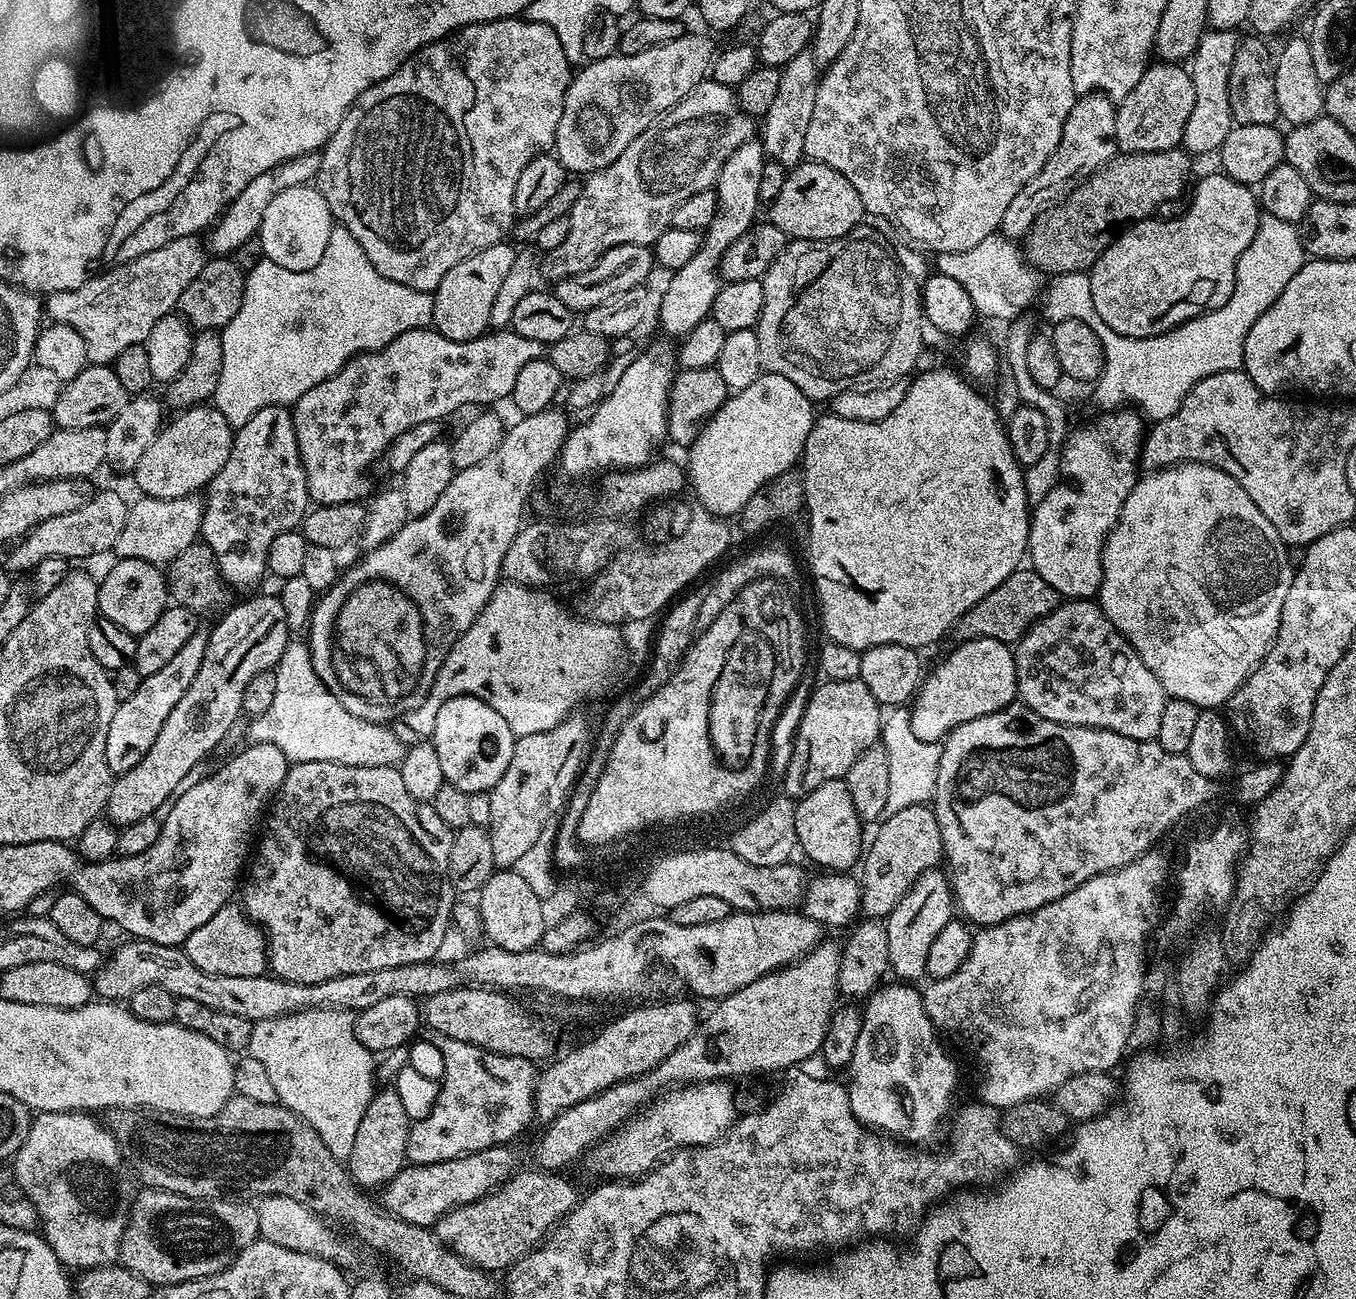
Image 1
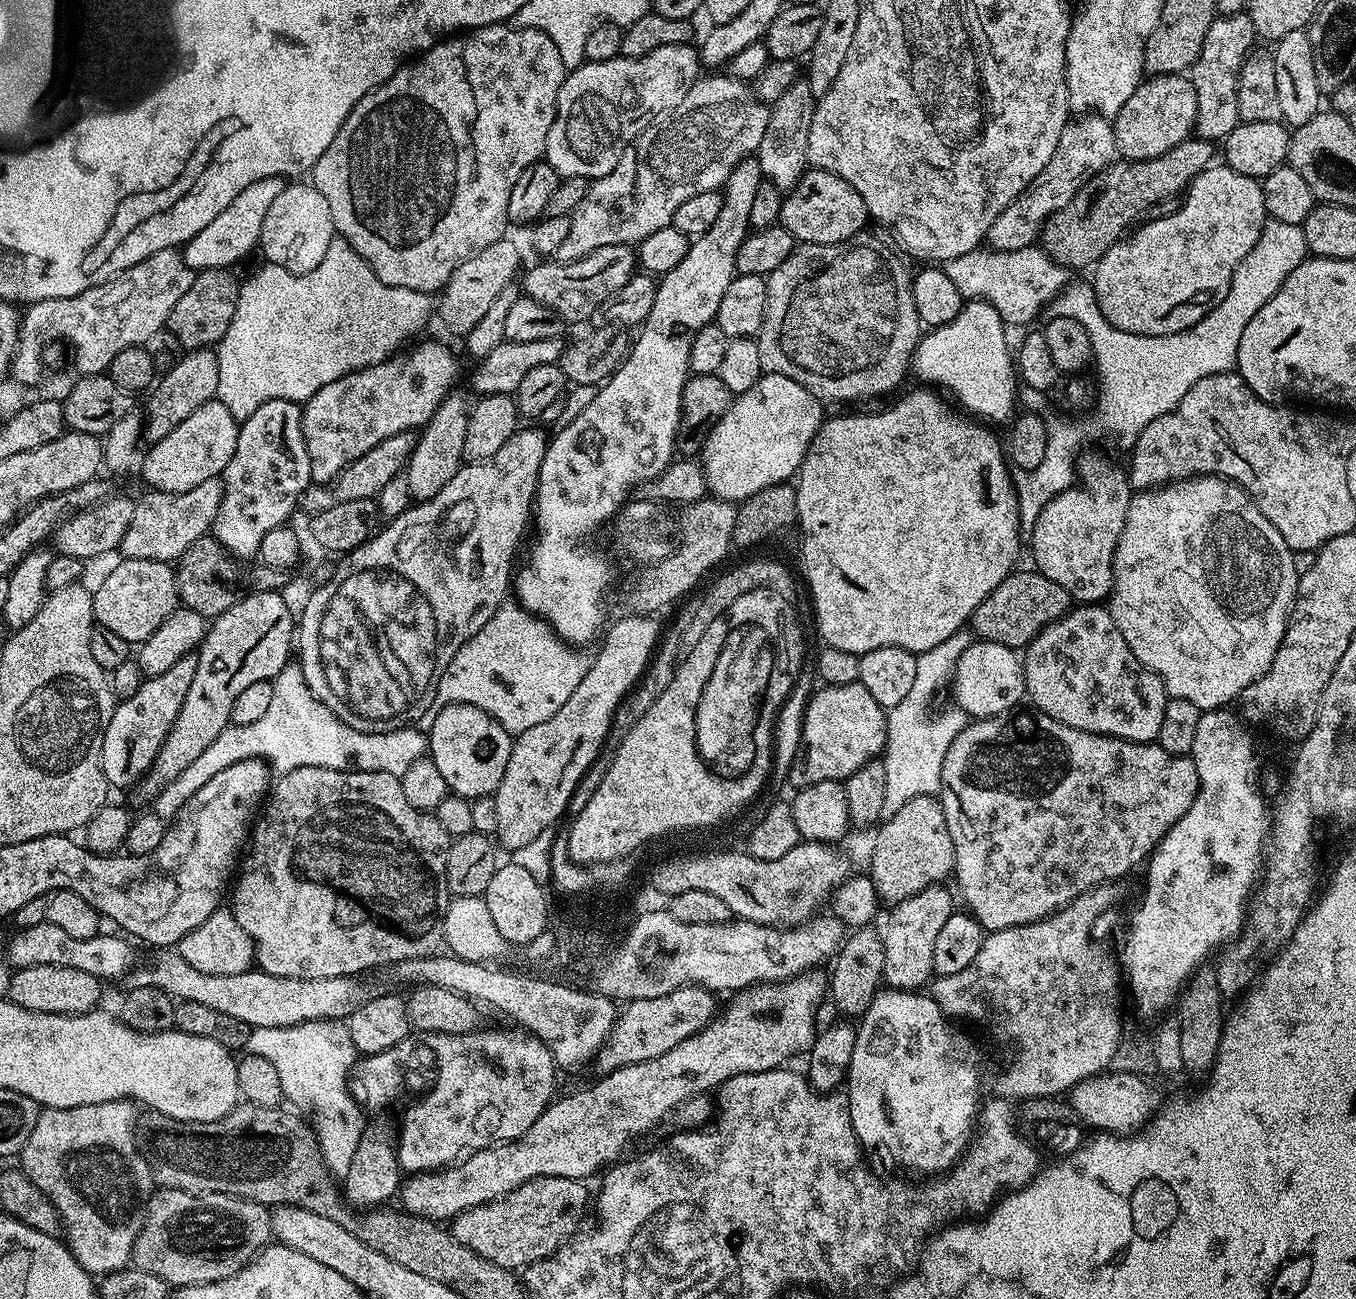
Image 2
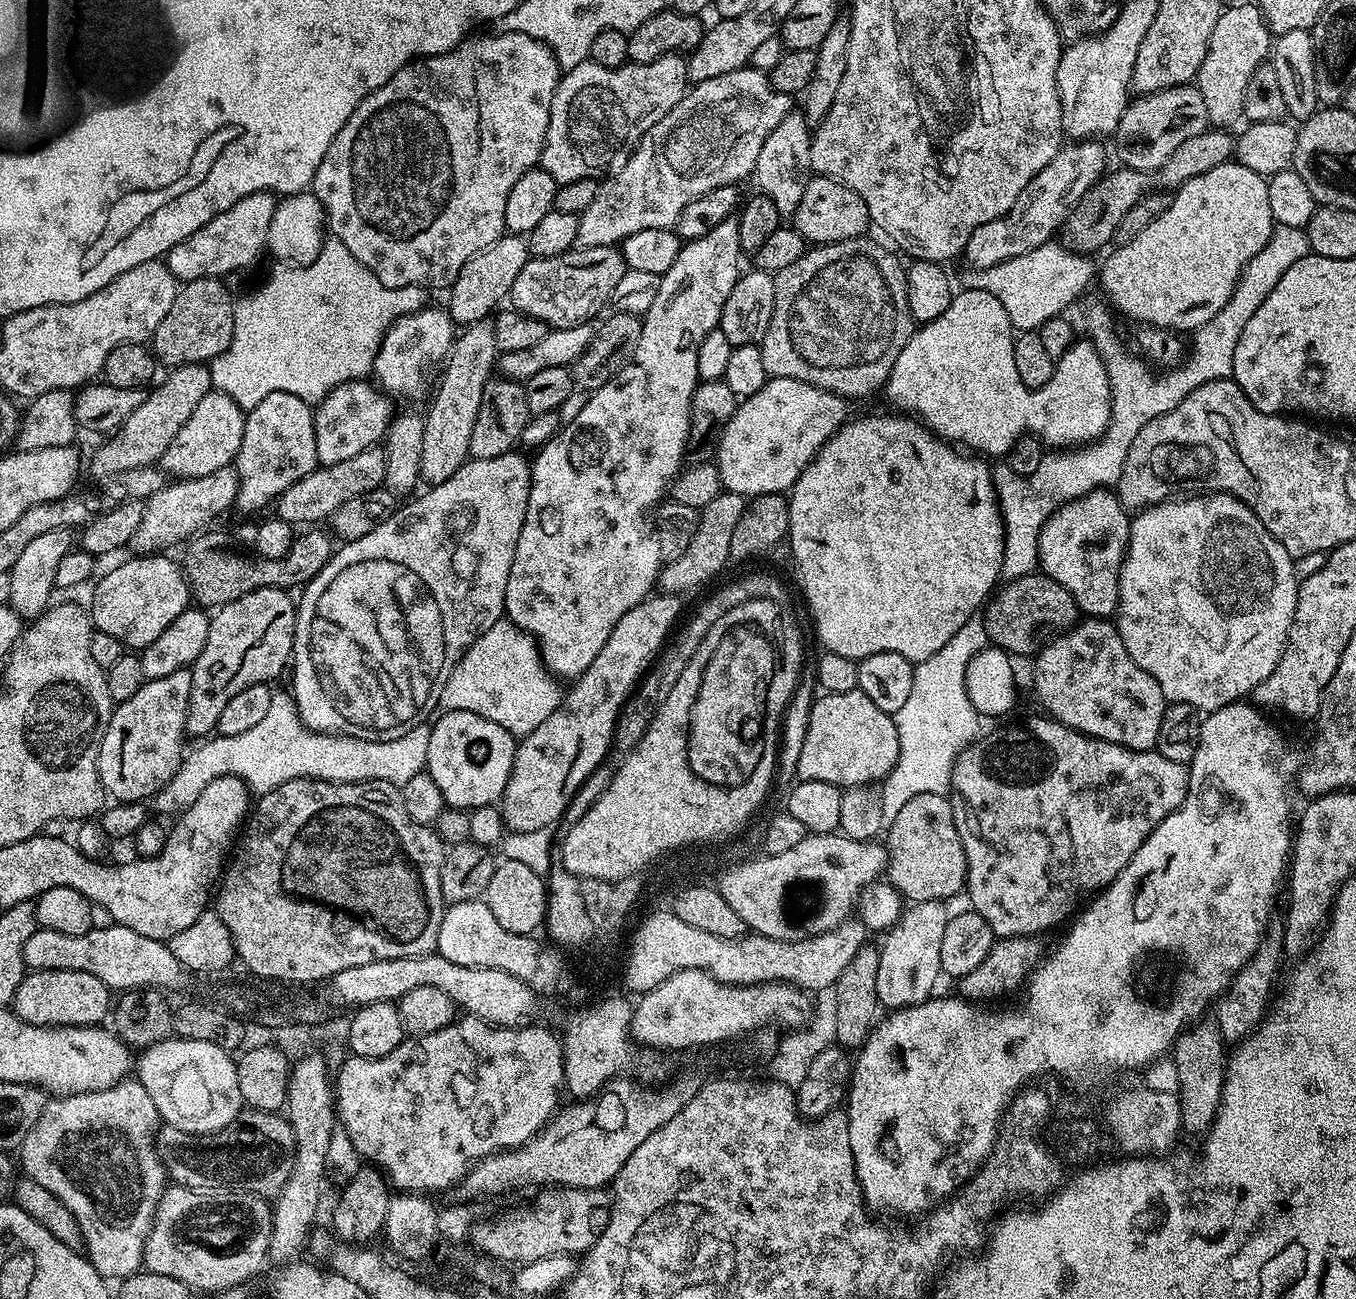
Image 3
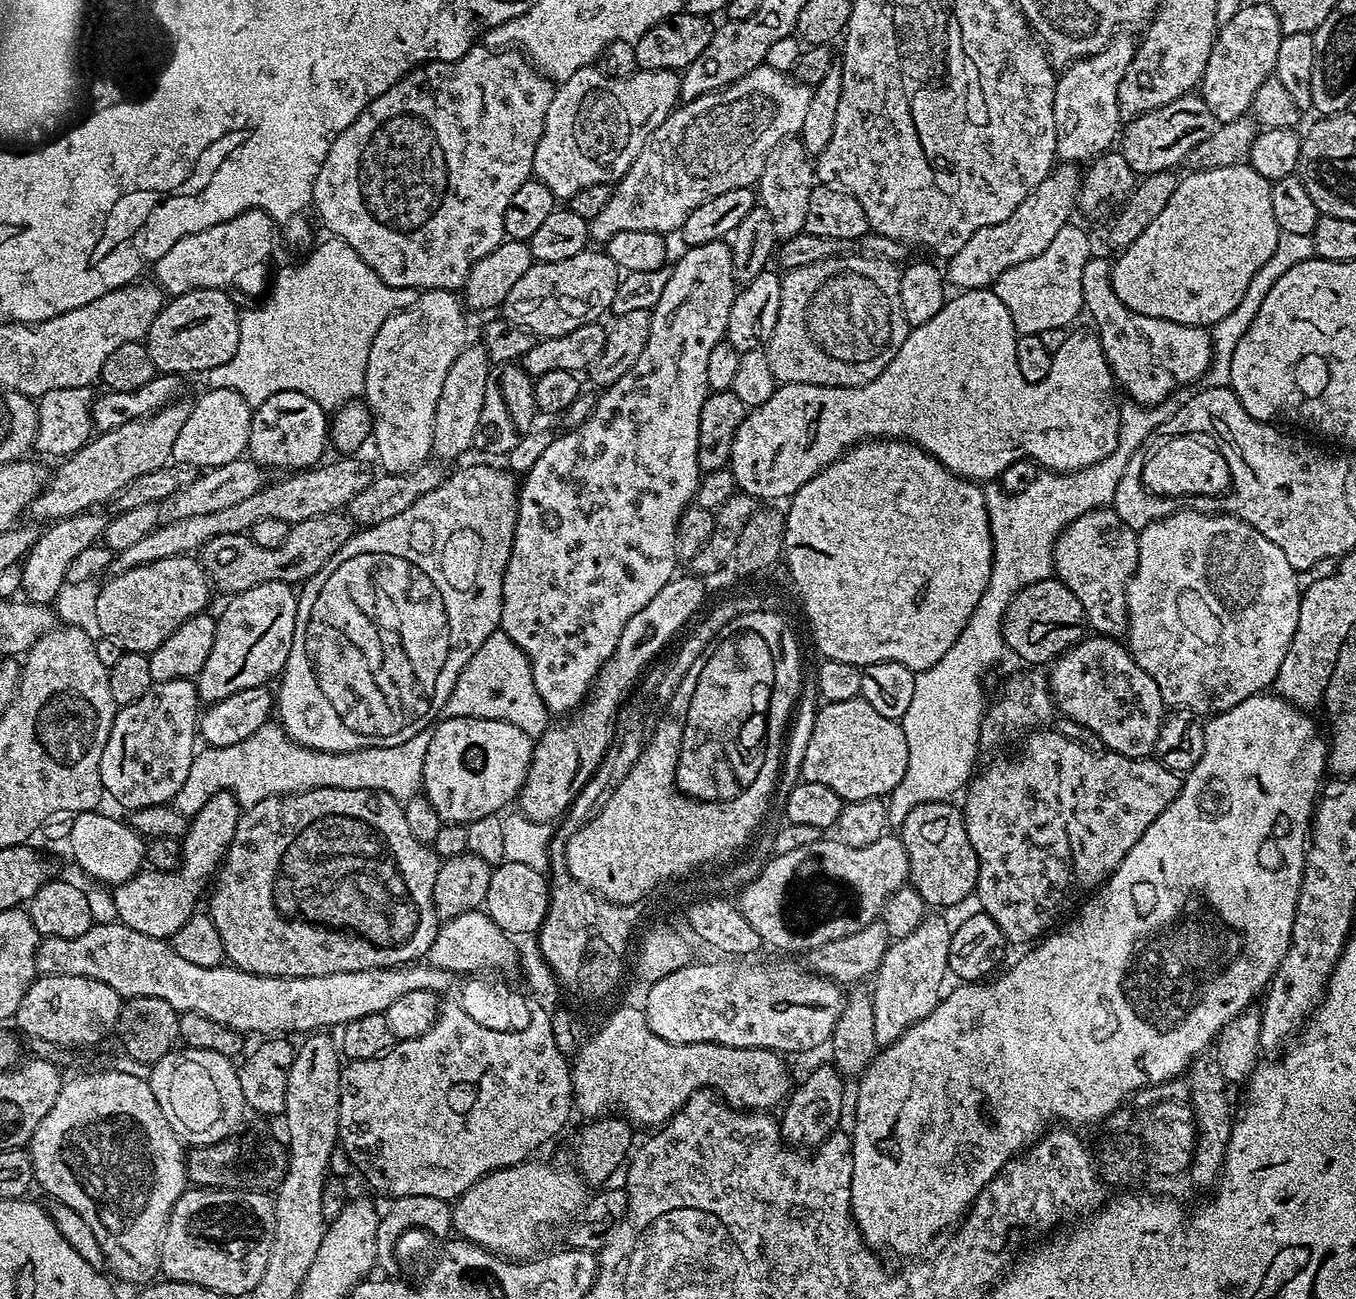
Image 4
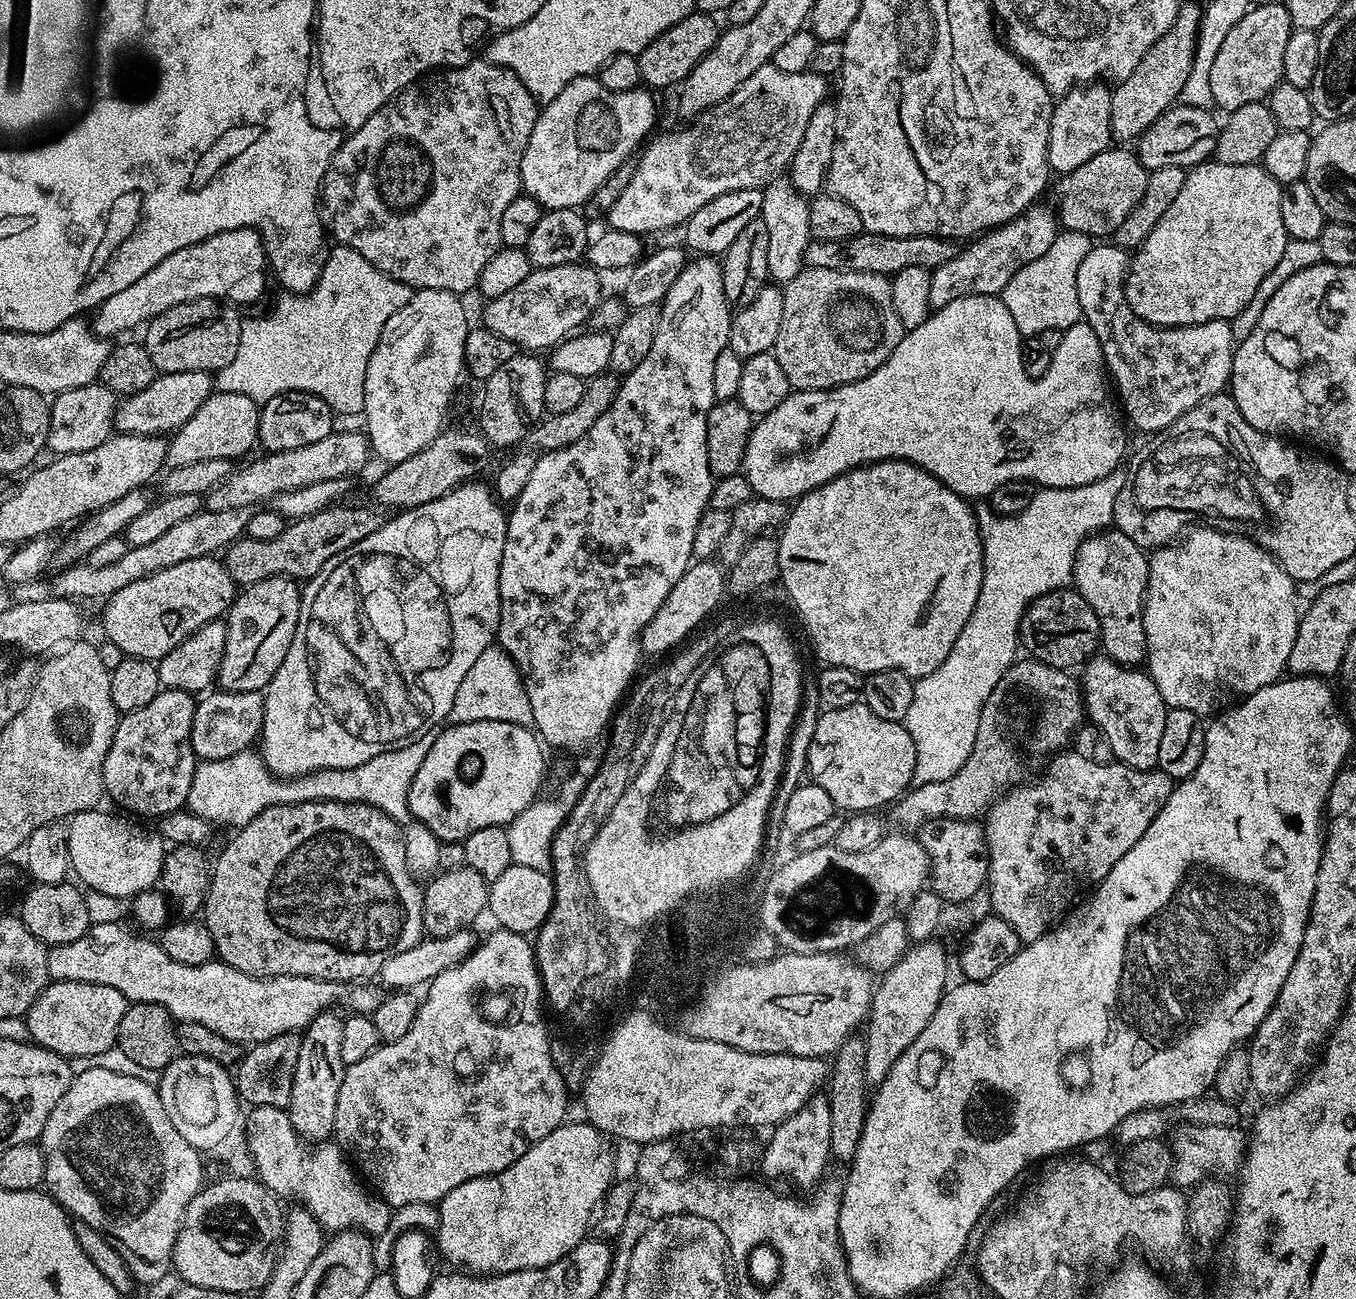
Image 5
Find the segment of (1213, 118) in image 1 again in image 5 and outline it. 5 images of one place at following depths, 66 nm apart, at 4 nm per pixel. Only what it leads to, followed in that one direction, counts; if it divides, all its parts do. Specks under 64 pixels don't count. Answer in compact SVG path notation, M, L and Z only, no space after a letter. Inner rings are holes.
M1287 3L1260 4L1251 7L1241 21L1226 34L1226 39L1214 58L1214 67L1210 69L1210 94L1213 105L1217 109L1225 108L1225 113L1231 114L1247 104L1261 103L1272 91L1272 87L1281 83L1280 60L1286 55L1286 42L1290 42L1293 30L1294 25L1288 13Z

